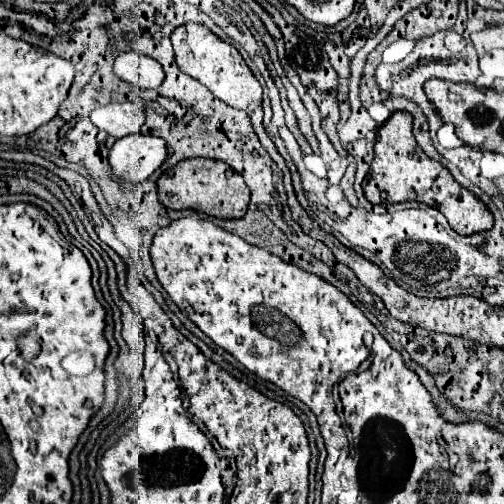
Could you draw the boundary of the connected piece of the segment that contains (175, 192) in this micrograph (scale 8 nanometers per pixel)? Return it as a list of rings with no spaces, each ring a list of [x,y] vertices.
[[[189,158],[181,160],[173,168],[165,170],[157,180],[159,202],[169,210],[193,208],[215,218],[243,218],[249,204],[249,188],[243,182],[243,176],[229,168],[225,162],[211,158]]]

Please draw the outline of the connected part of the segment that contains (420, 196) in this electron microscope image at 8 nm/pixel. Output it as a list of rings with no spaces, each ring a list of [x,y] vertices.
[[[395,112],[379,130],[375,144],[375,158],[369,176],[363,184],[365,196],[373,204],[393,204],[417,200],[437,208],[461,236],[477,234],[493,228],[493,214],[487,206],[461,184],[439,162],[431,160],[413,138],[413,116],[409,112]]]

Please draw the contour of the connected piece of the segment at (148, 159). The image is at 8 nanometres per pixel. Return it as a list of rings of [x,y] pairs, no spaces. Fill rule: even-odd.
[[[141,132],[117,140],[109,152],[109,164],[115,176],[131,184],[147,180],[165,160],[165,140]]]

